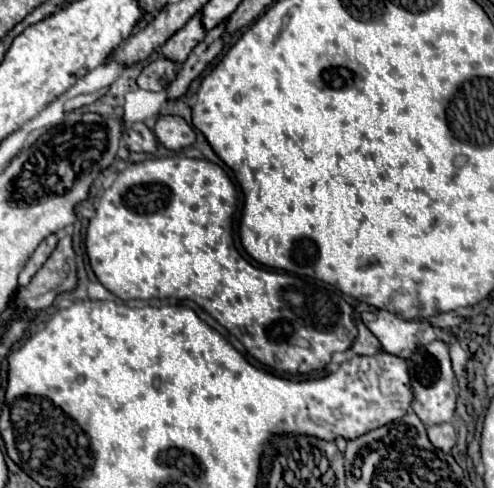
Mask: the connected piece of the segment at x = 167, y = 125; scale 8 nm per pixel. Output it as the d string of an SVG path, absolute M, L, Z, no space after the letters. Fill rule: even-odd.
M176 115L158 117L152 131L156 139L166 149L172 149L172 151L180 151L196 141L196 133L190 129L190 125L182 117L176 117Z

